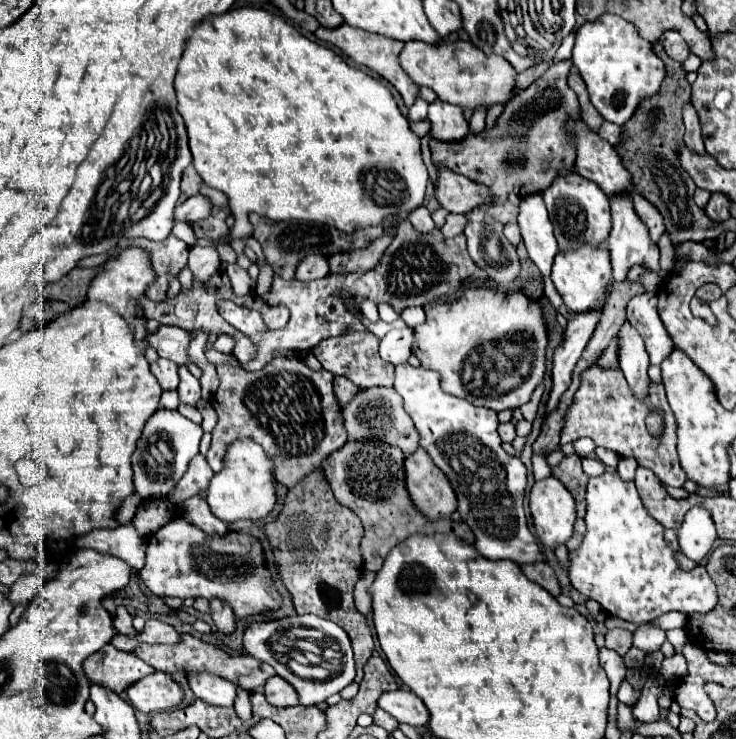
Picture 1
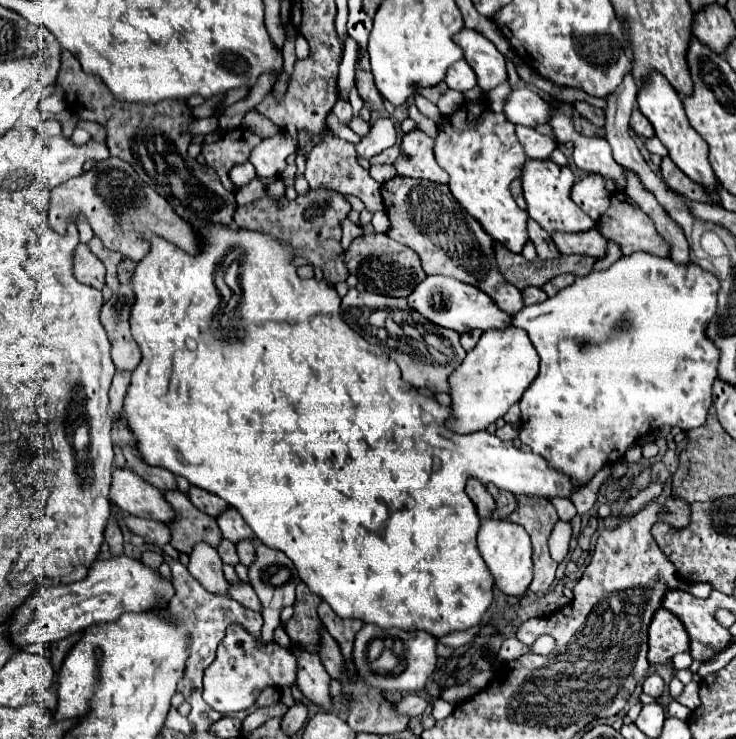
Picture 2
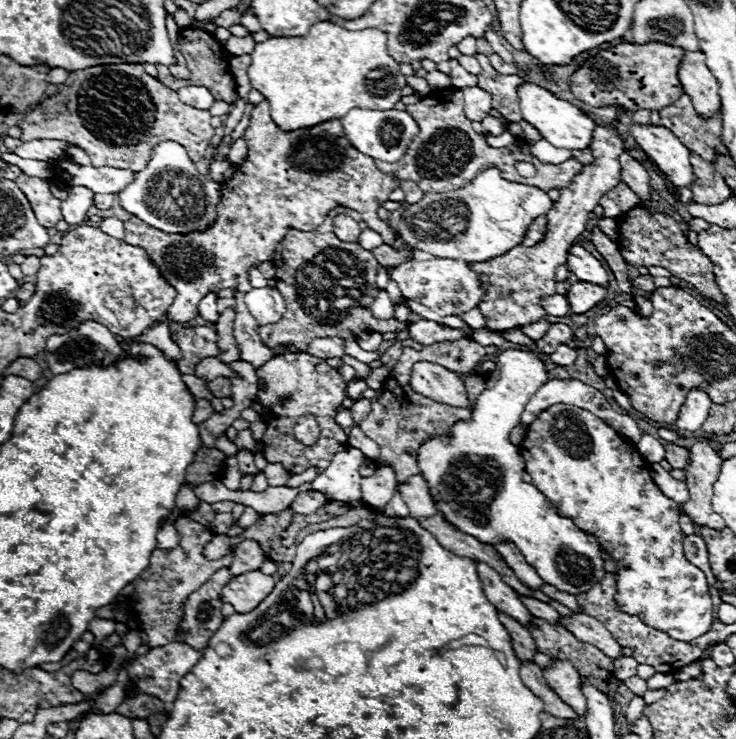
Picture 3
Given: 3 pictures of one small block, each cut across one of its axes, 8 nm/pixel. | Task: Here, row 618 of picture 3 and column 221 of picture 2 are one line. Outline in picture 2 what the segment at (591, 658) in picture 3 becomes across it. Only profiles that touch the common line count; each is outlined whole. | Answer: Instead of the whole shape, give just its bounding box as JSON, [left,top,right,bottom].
[166,490,222,554]

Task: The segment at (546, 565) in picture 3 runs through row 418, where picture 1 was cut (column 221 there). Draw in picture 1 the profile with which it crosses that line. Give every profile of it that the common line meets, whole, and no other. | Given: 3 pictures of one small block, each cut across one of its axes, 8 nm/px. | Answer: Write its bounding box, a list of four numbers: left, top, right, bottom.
[208,438,278,522]

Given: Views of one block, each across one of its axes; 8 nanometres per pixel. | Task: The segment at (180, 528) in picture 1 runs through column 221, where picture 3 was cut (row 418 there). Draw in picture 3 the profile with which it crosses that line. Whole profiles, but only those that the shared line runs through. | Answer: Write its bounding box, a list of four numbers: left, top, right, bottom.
[520,404,712,640]

